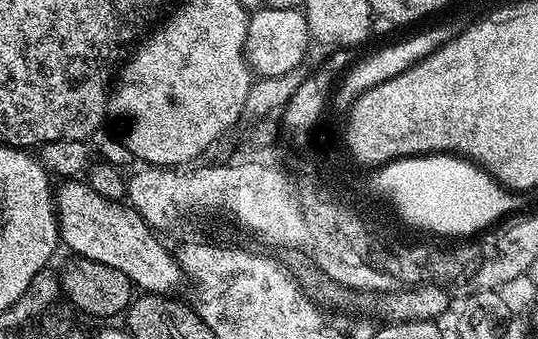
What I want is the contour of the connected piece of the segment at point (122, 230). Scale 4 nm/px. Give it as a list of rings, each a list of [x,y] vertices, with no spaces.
[[[72,178],[55,189],[56,220],[60,223],[60,244],[68,247],[72,254],[82,259],[100,262],[105,266],[112,266],[126,274],[137,289],[148,294],[175,293],[175,288],[182,284],[182,273],[179,259],[168,253],[168,248],[159,240],[157,233],[149,226],[139,211],[134,207],[127,208],[127,203],[110,198],[102,198],[87,182]]]

